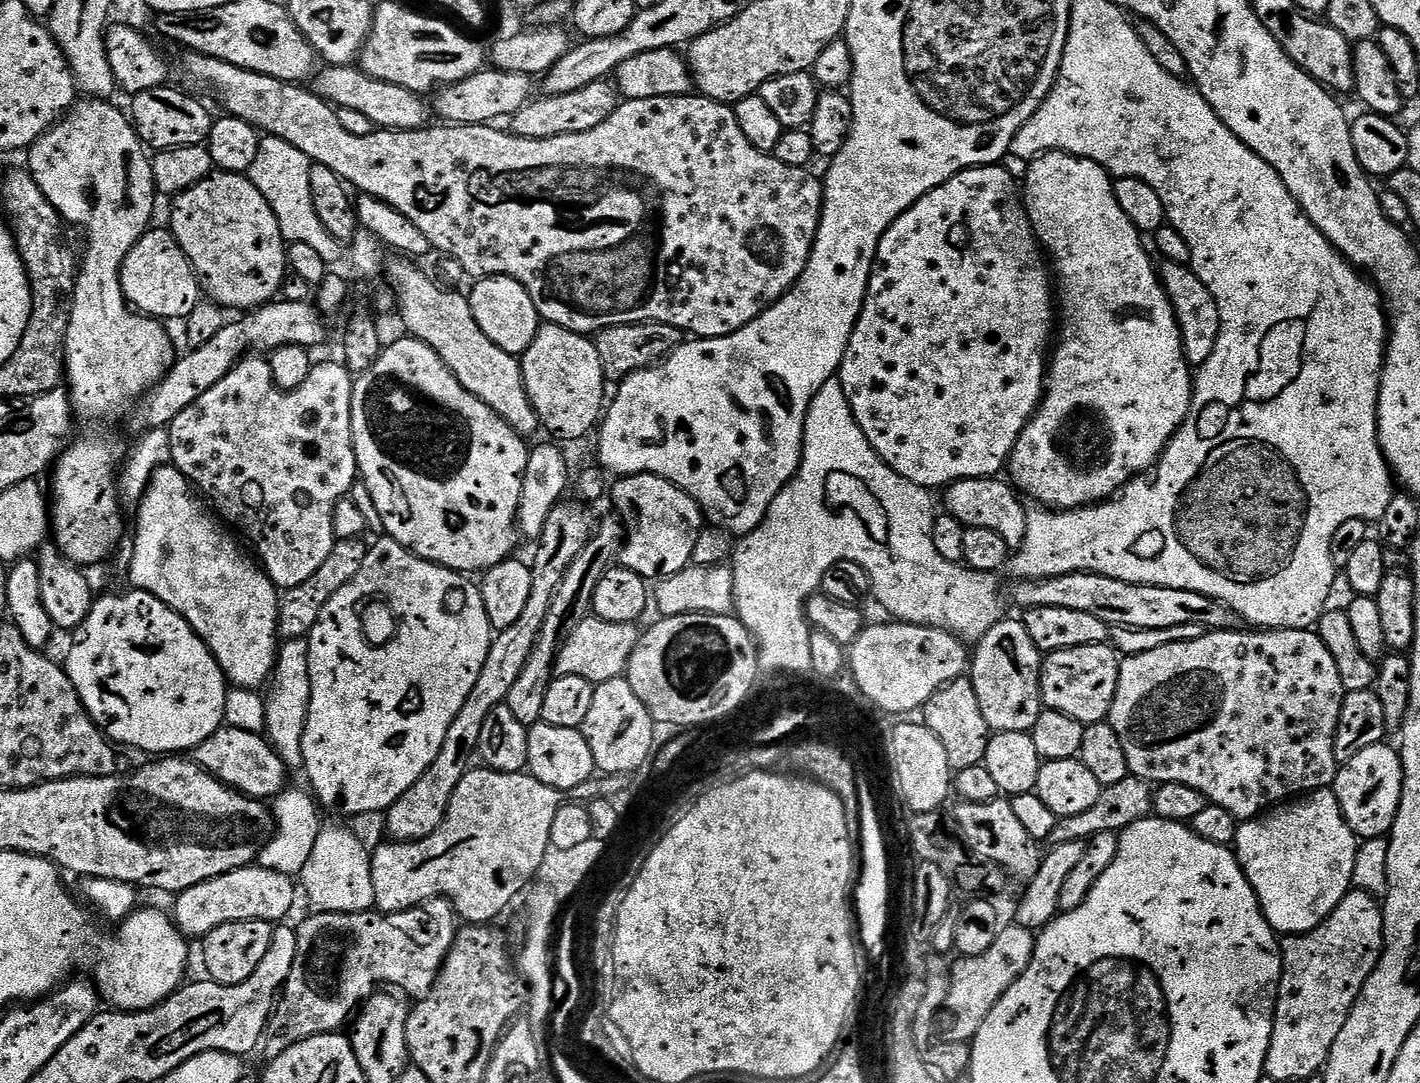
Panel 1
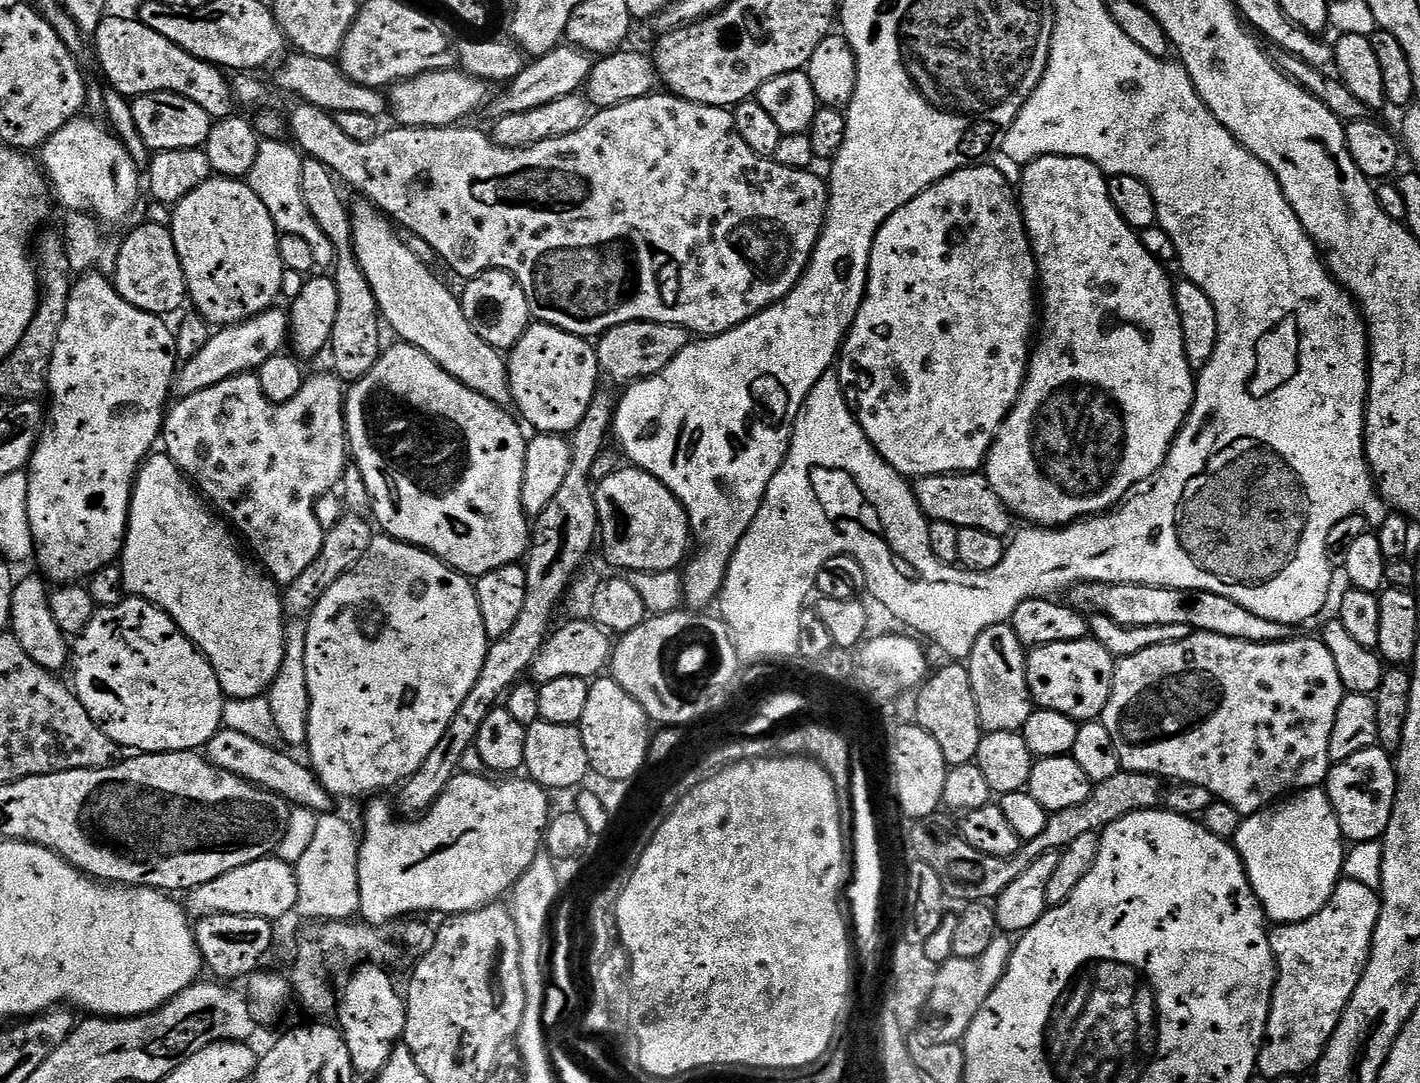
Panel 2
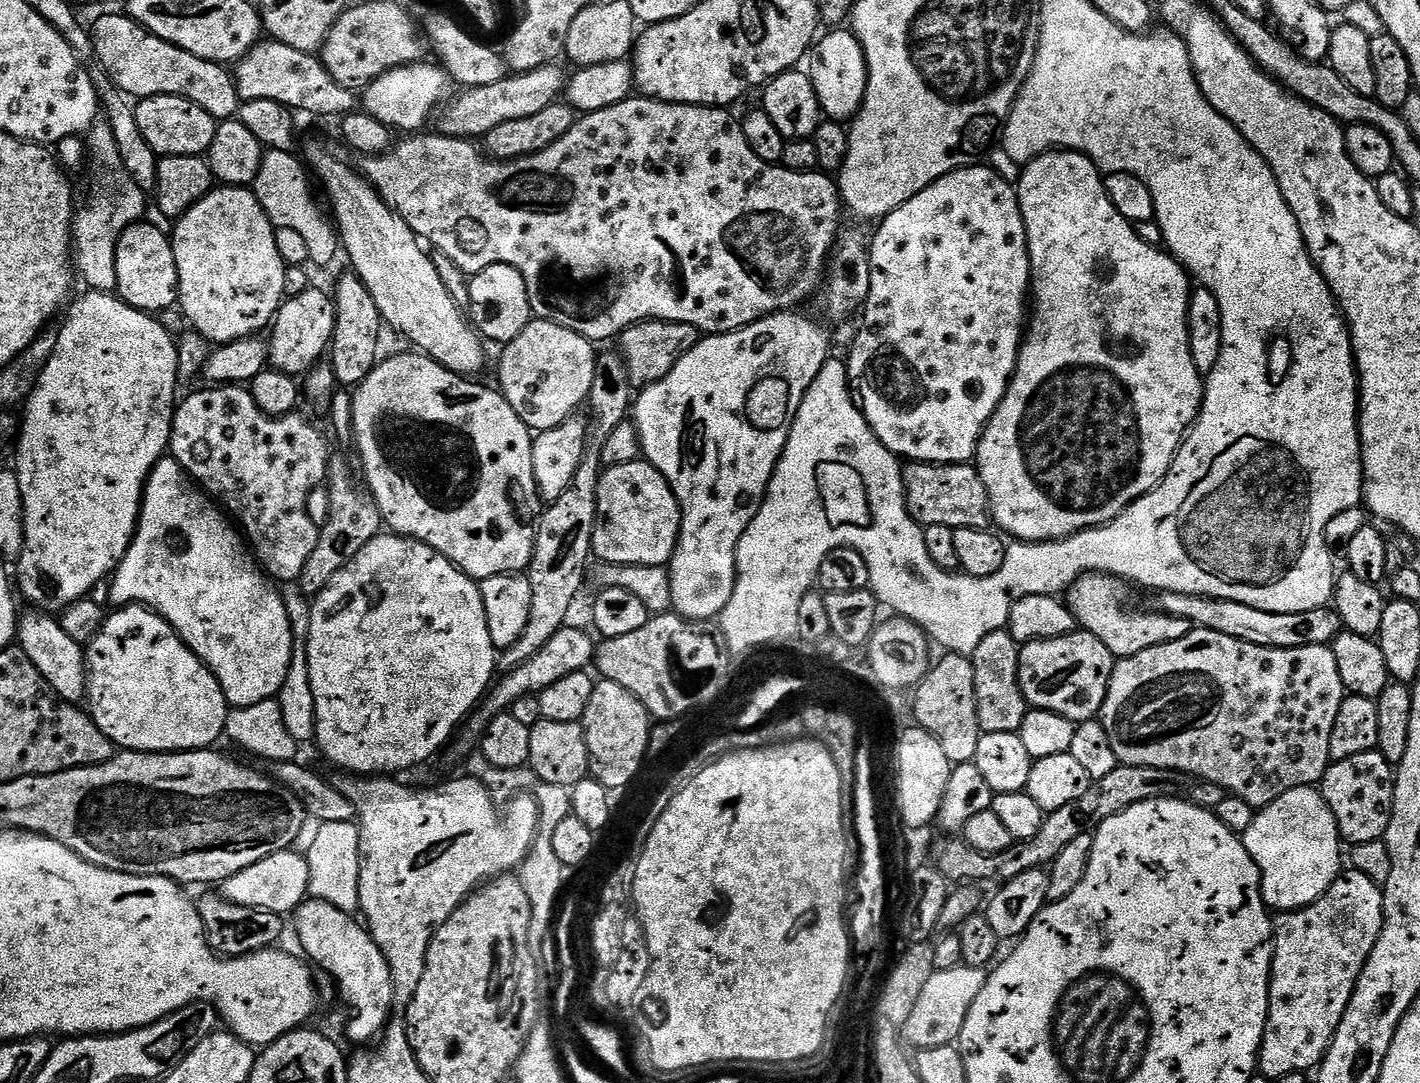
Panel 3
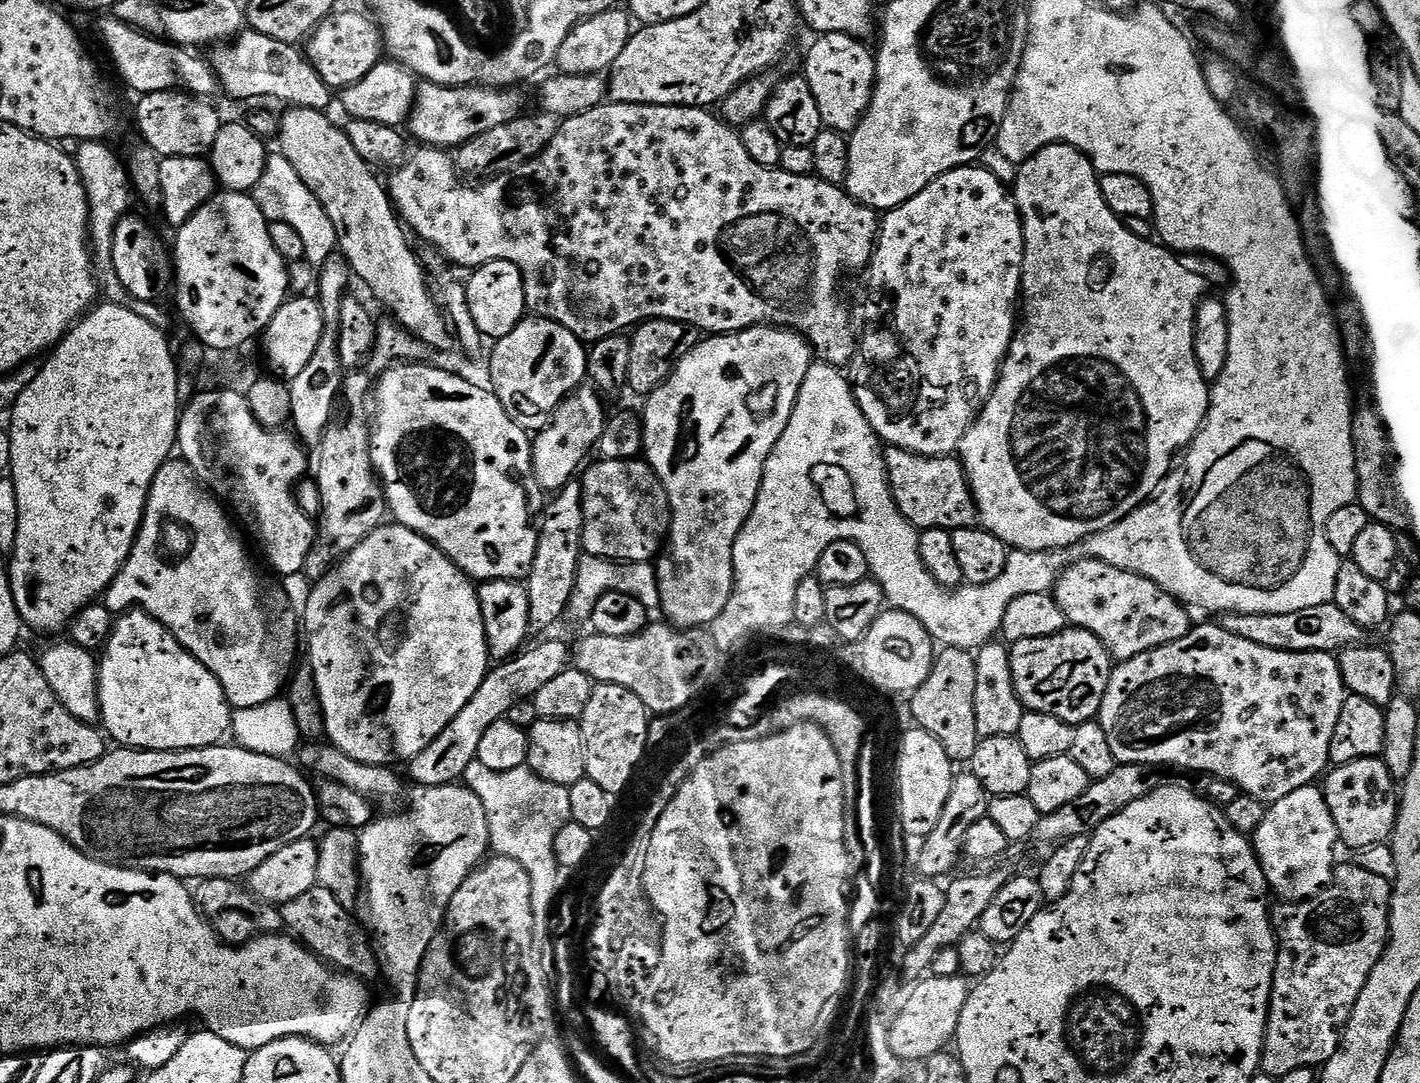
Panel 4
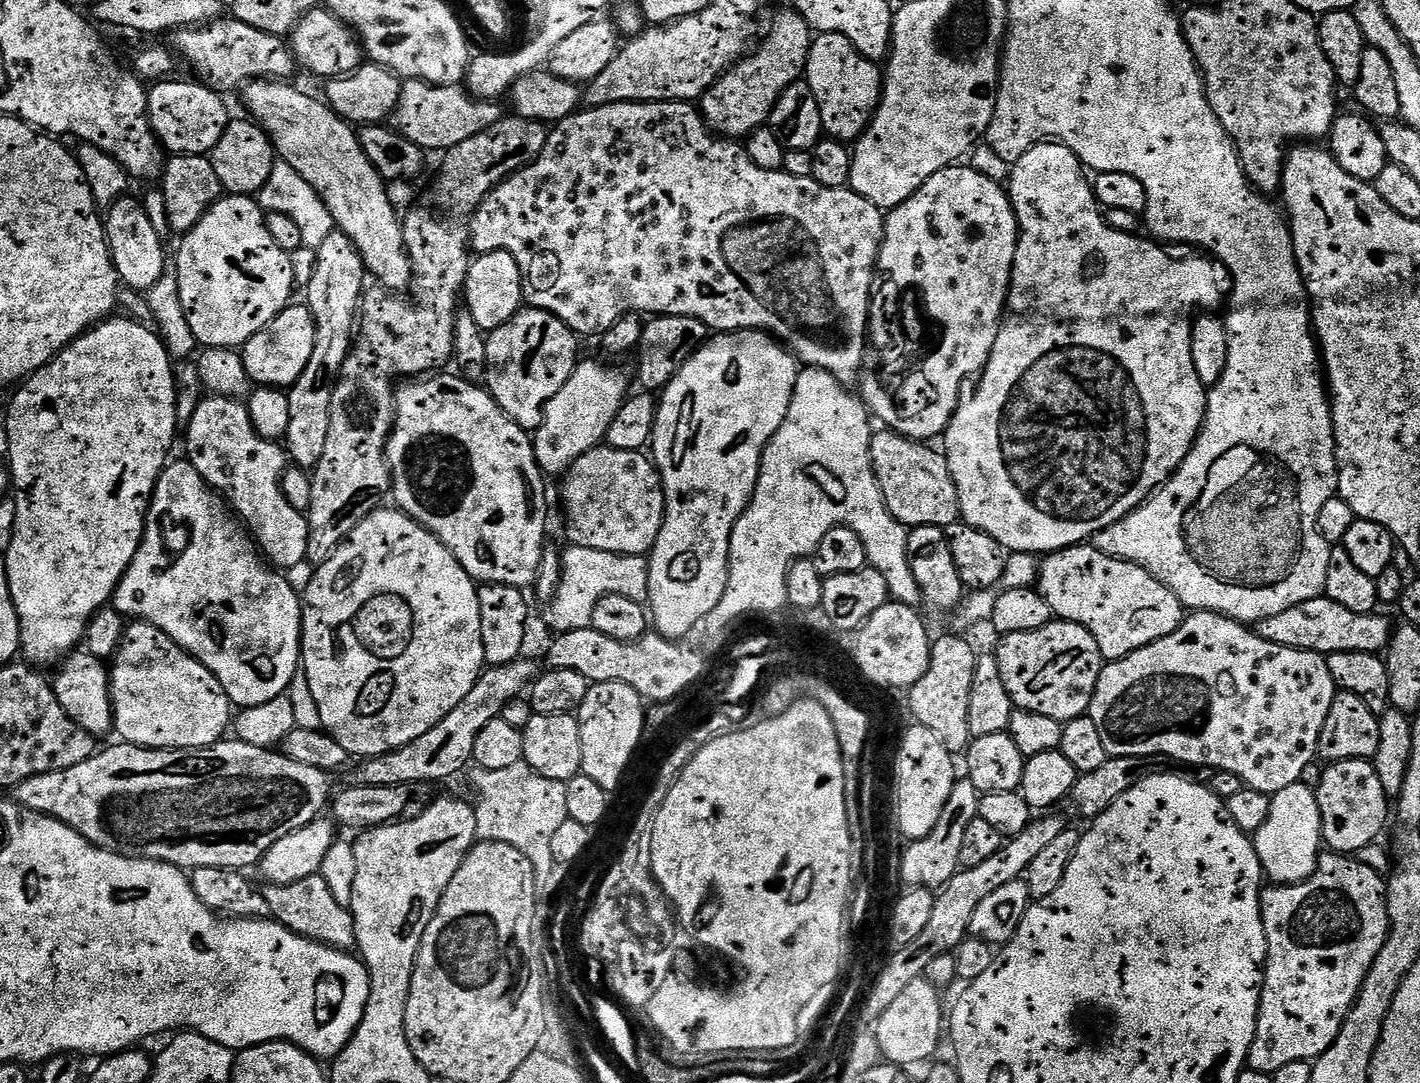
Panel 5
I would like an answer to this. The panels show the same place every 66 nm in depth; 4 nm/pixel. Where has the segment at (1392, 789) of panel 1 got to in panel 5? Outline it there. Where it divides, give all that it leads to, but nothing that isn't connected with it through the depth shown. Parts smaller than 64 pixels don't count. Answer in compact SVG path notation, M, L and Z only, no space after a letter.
M1337 760L1329 763L1328 768L1320 776L1320 785L1314 791L1318 798L1318 810L1322 818L1324 831L1323 843L1328 844L1336 854L1359 854L1368 844L1377 843L1381 839L1380 831L1388 820L1388 804L1390 797L1382 790L1382 782L1378 779L1378 770L1372 760Z

